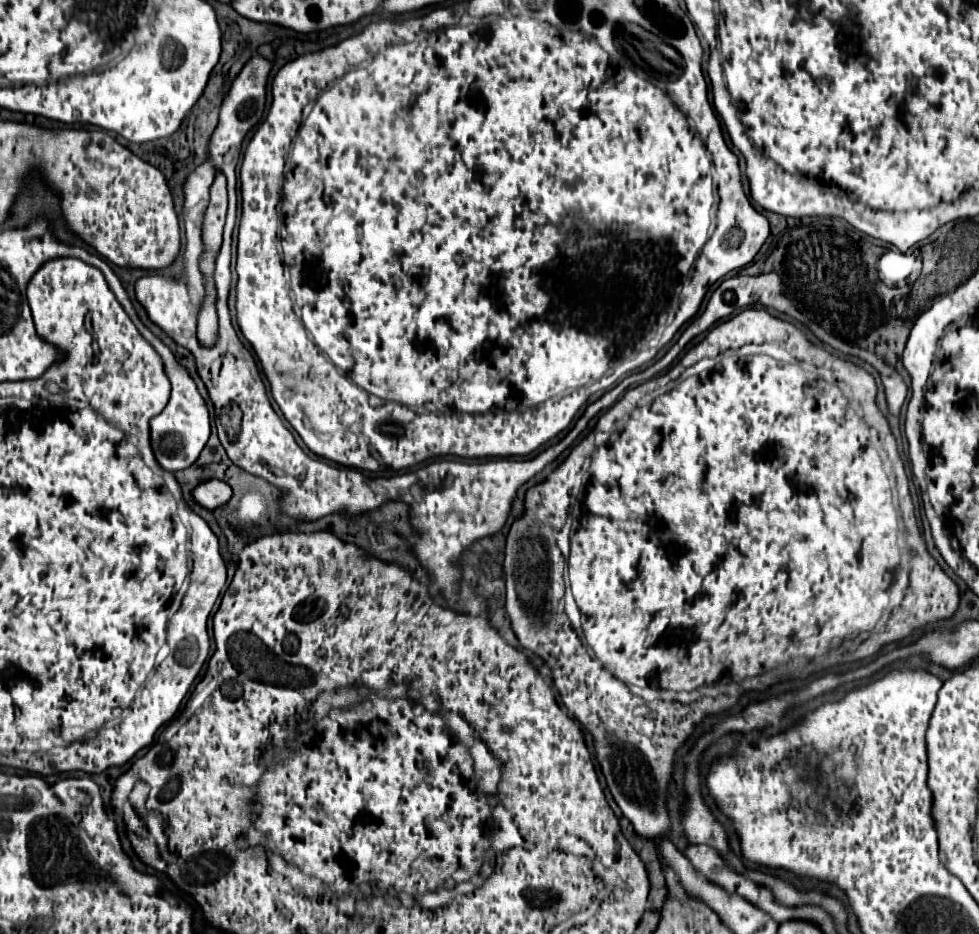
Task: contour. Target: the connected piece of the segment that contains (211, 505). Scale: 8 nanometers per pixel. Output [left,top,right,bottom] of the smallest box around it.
[193,479,233,511]

